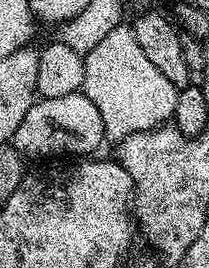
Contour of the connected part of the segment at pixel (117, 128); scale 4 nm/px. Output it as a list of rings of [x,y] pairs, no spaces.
[[[121,23],[94,51],[83,54],[84,88],[83,93],[98,107],[102,115],[104,136],[109,142],[122,143],[130,135],[145,133],[147,129],[157,128],[171,122],[175,115],[178,90],[158,71],[138,45],[133,30]]]

